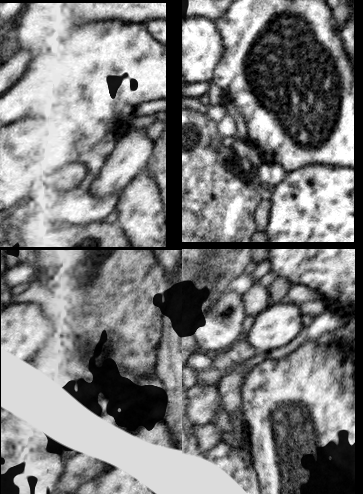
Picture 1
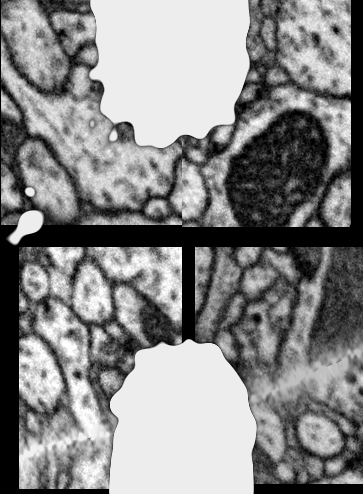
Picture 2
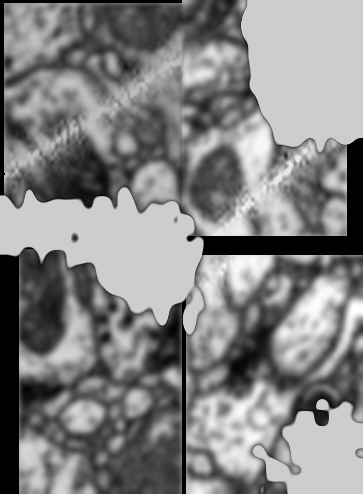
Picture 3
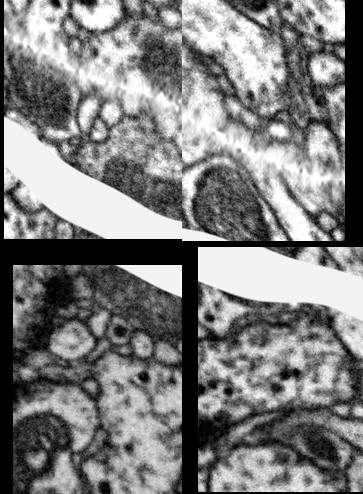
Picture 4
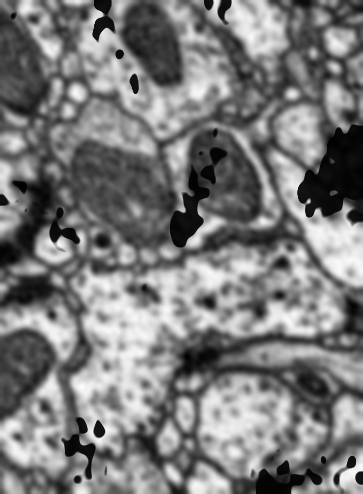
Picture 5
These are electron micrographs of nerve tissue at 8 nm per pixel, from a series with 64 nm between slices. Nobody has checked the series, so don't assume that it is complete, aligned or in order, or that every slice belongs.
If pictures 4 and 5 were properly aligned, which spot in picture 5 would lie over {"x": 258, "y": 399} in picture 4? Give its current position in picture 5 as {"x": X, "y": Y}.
{"x": 241, "y": 321}

